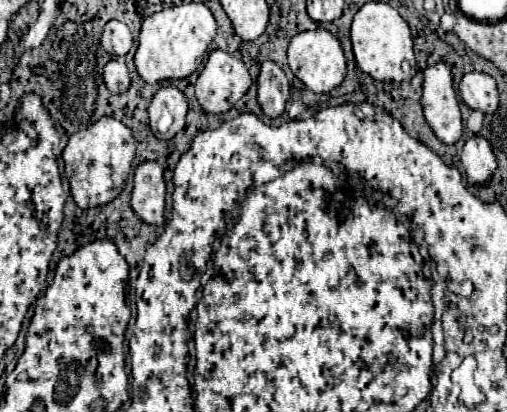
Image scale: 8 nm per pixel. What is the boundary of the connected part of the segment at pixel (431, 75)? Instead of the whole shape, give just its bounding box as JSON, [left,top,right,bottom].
[421,61,461,145]

